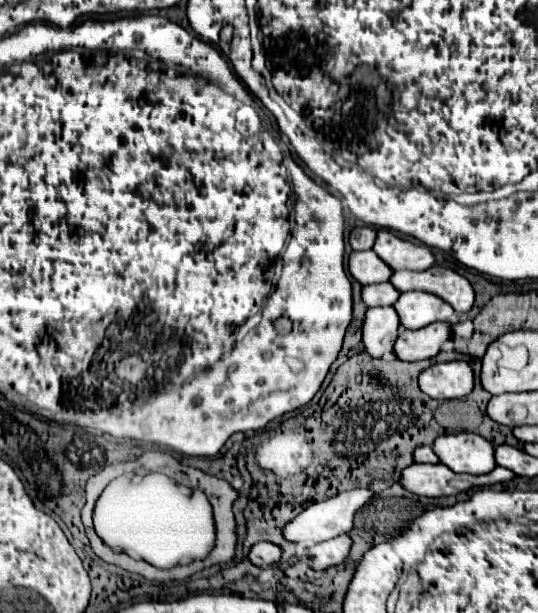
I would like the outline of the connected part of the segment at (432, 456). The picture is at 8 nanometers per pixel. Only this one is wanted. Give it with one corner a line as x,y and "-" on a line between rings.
418,447
418,449
414,451
414,461
416,461
416,463
440,463
440,459
438,459
438,455
434,453
432,447

